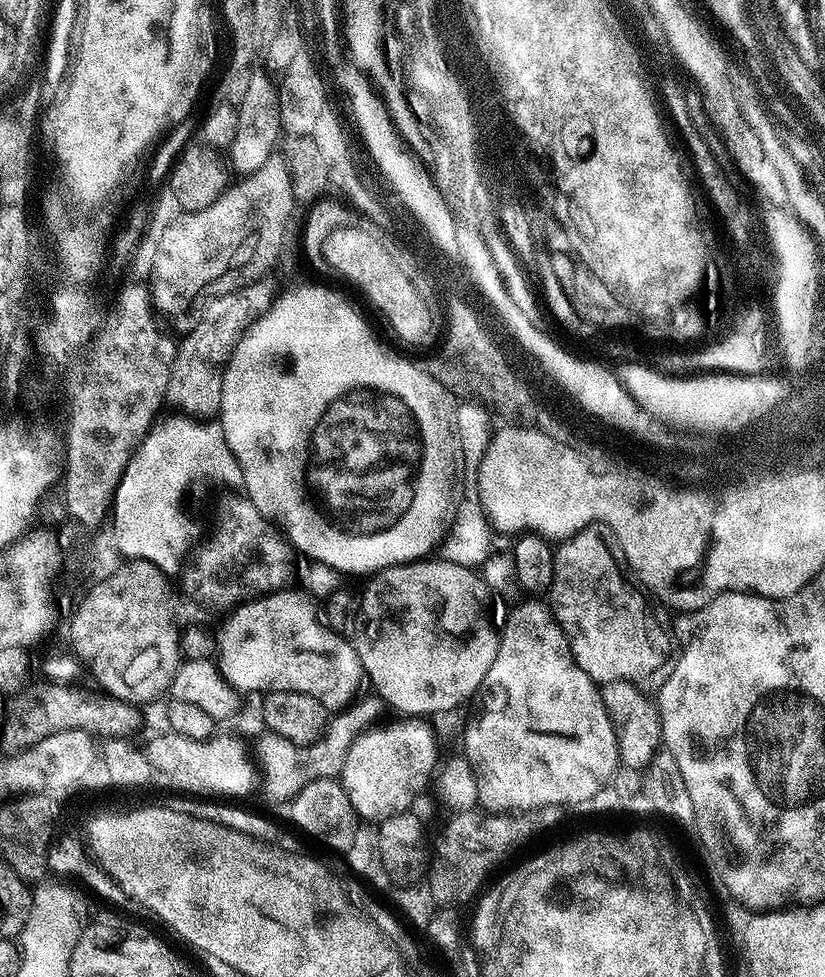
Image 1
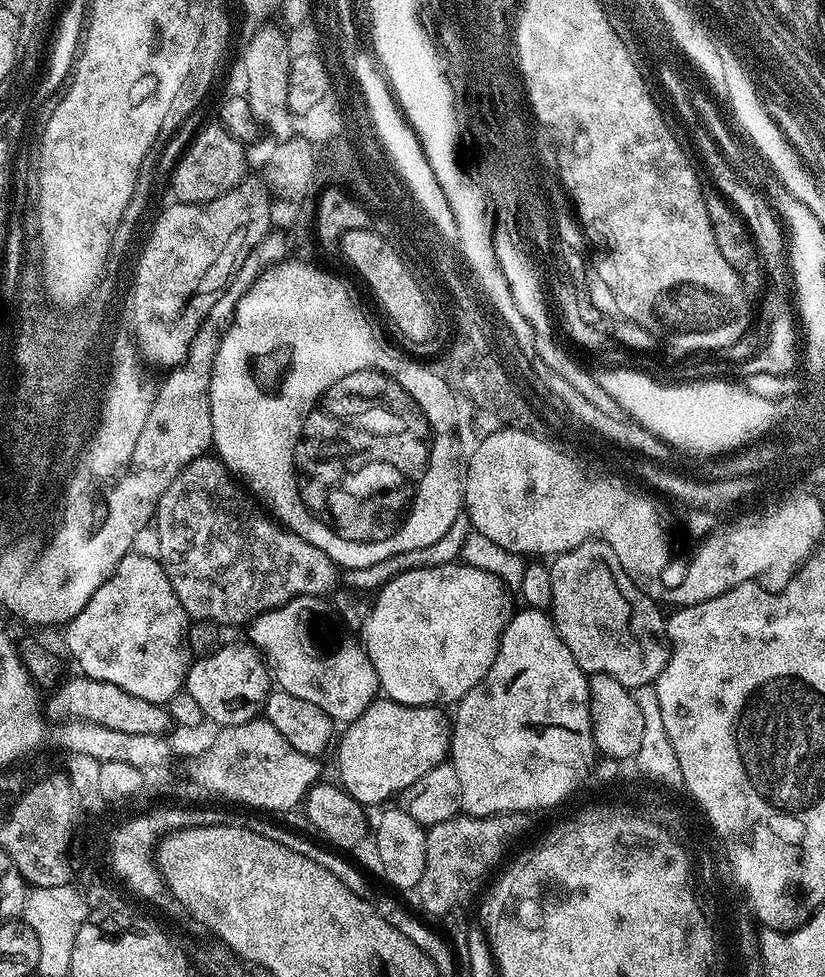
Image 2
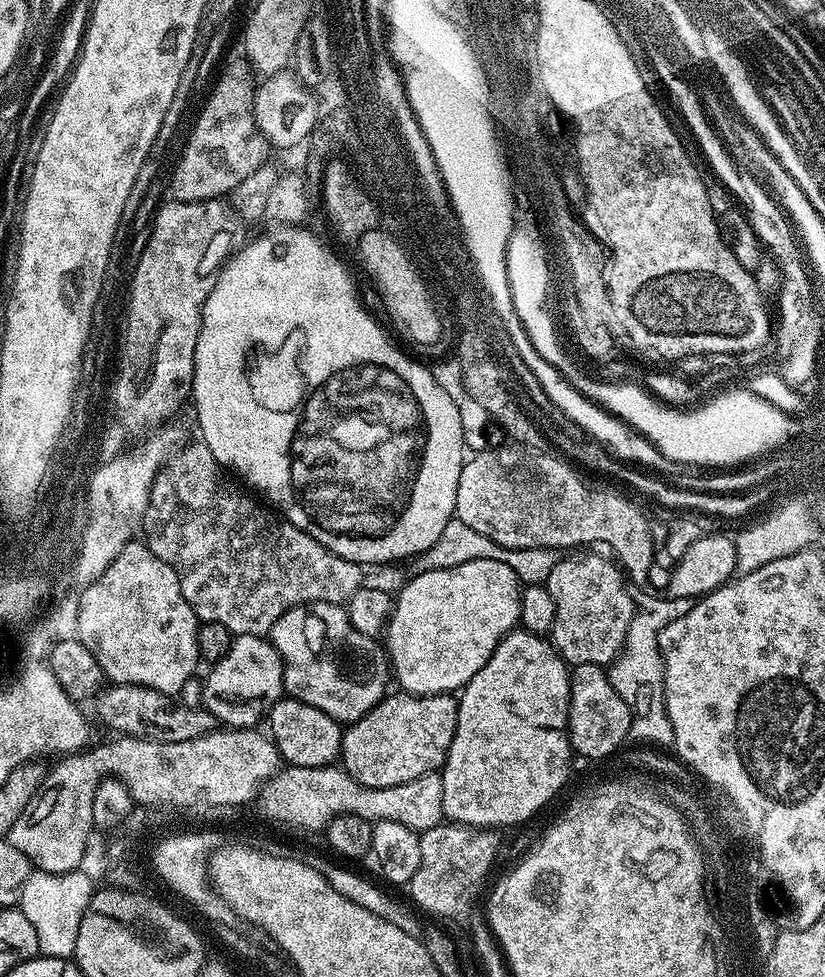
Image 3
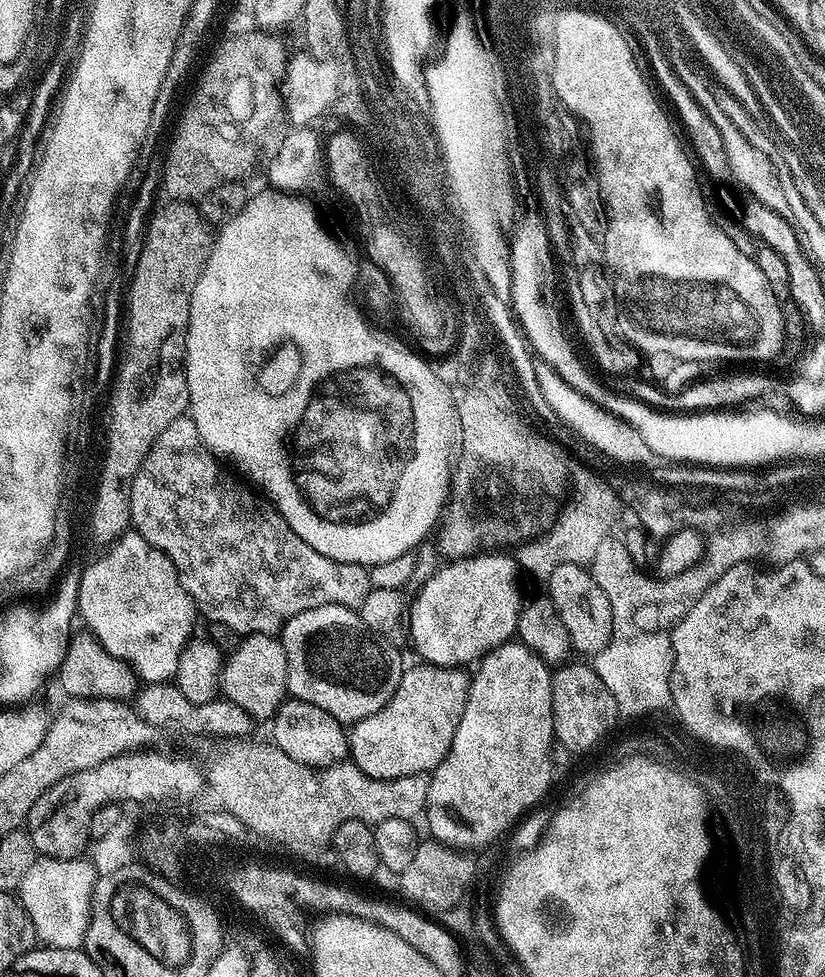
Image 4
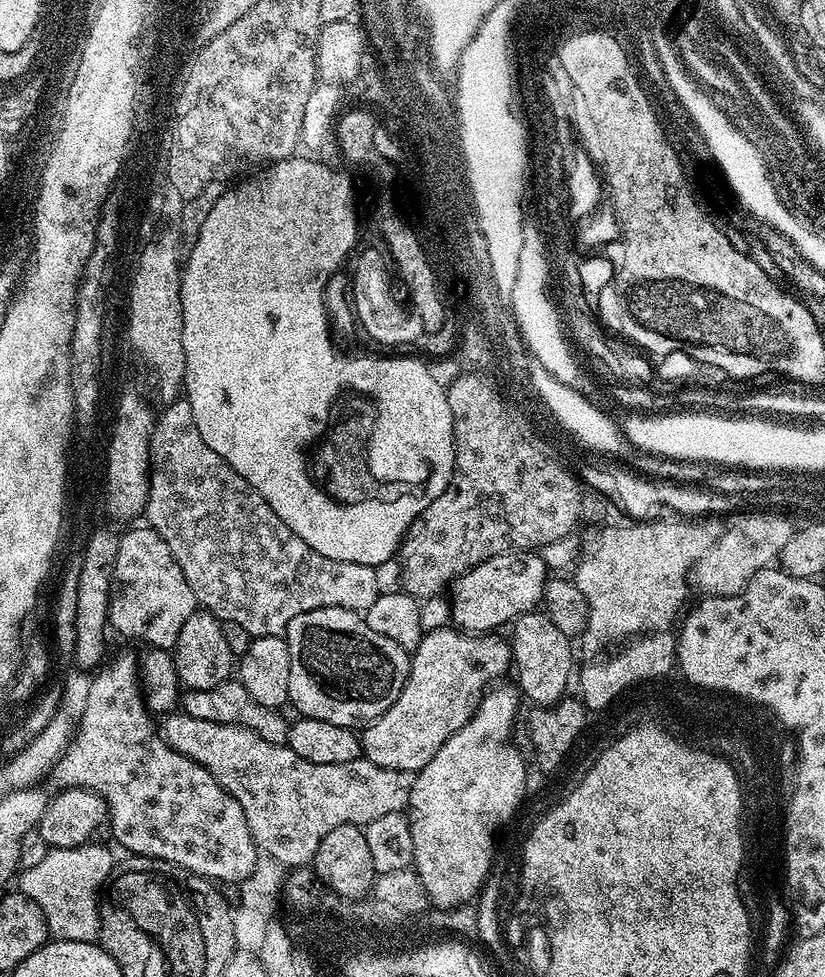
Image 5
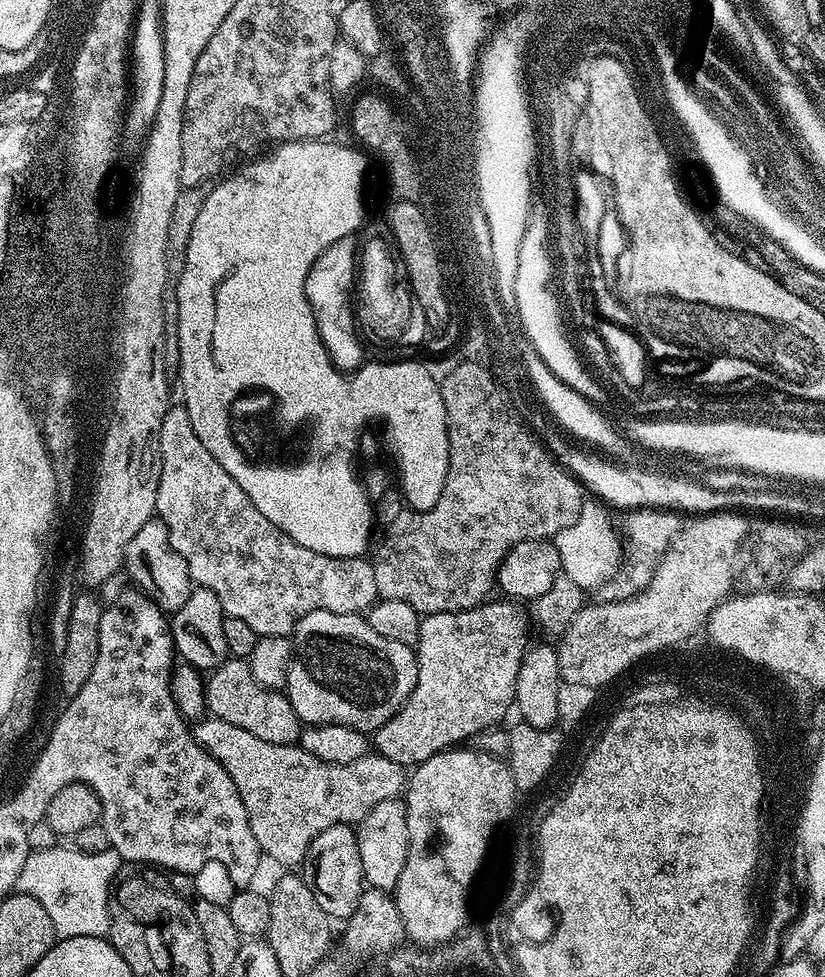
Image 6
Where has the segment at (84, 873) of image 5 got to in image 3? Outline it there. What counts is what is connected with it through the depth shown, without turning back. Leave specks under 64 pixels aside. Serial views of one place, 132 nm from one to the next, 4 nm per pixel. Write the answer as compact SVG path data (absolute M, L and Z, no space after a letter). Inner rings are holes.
M79 870L74 872L33 871L20 891L20 912L30 918L34 934L38 934L38 946L46 956L71 957L76 951L78 926L82 926L82 914L86 914L92 900L94 881Z

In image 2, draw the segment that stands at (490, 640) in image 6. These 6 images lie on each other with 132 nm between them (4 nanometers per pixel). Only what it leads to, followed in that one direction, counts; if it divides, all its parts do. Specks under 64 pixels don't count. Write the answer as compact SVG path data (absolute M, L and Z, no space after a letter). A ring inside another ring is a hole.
M387 698L373 700L372 705L358 719L345 727L348 729L341 736L339 733L335 745L336 768L340 771L338 780L344 791L365 806L383 805L388 802L383 800L388 800L391 796L399 797L411 784L418 782L426 770L434 770L434 766L445 763L452 743L452 726L449 717L444 717L444 712L445 709L440 706L410 706Z

